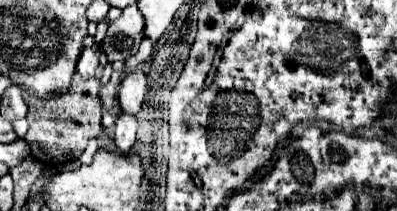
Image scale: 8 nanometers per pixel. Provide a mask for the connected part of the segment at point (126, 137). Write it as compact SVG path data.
M122 113L116 121L116 133L114 133L114 143L122 153L128 153L132 149L132 145L136 143L136 117Z

